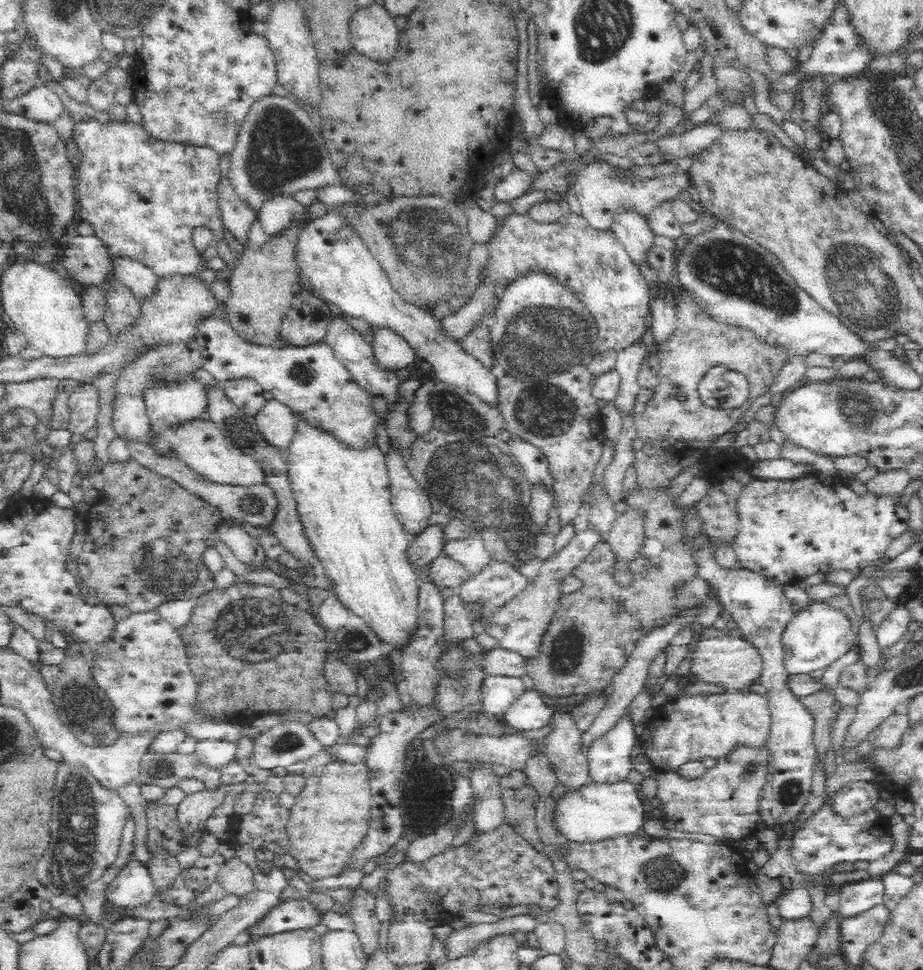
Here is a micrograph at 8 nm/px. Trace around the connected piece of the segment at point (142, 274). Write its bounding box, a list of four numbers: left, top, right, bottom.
[112,257,158,302]

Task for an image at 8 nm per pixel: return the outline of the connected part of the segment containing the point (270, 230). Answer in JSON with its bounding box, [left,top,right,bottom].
[257,194,310,238]

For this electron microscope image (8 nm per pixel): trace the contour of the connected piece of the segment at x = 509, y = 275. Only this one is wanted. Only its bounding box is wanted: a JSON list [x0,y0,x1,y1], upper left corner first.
[484,212,652,357]

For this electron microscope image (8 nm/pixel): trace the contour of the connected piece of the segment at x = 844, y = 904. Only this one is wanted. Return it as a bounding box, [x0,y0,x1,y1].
[839,877,886,918]

